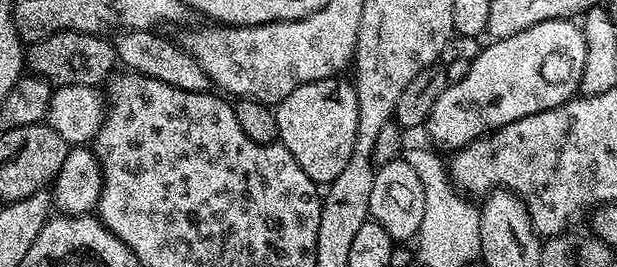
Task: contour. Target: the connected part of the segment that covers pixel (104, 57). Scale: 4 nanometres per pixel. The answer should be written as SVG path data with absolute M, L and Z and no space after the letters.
M57 32L52 38L29 45L24 52L29 71L43 76L51 85L88 84L102 86L115 75L118 55L105 35L92 32Z

